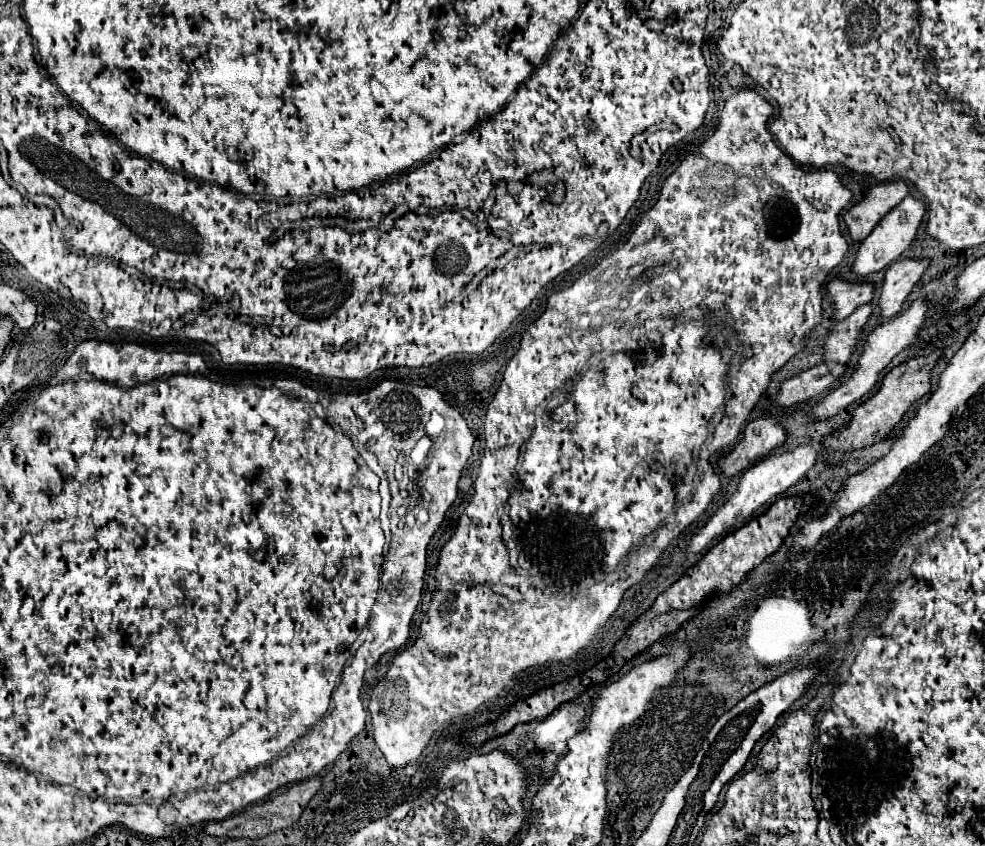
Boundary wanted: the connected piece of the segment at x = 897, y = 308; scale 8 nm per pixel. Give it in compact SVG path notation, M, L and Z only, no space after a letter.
M899 260L895 262L887 274L881 292L881 316L893 318L901 312L905 300L913 292L913 288L921 282L921 276L929 268L931 260Z

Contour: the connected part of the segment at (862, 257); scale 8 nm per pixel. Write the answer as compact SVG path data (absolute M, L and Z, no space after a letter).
M907 196L897 208L893 208L889 212L889 216L885 216L875 226L871 236L867 236L861 242L857 258L853 262L853 272L857 272L859 276L867 276L867 274L873 274L873 272L879 272L879 270L891 266L911 246L911 242L915 240L917 228L921 224L923 216L925 216L925 204L921 200L917 200L917 198L913 198L913 196Z

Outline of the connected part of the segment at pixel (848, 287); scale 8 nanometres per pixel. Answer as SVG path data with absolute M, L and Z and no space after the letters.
M831 278L827 290L835 306L835 320L845 320L855 308L859 308L865 302L871 302L875 296L873 282L849 282L843 278Z

